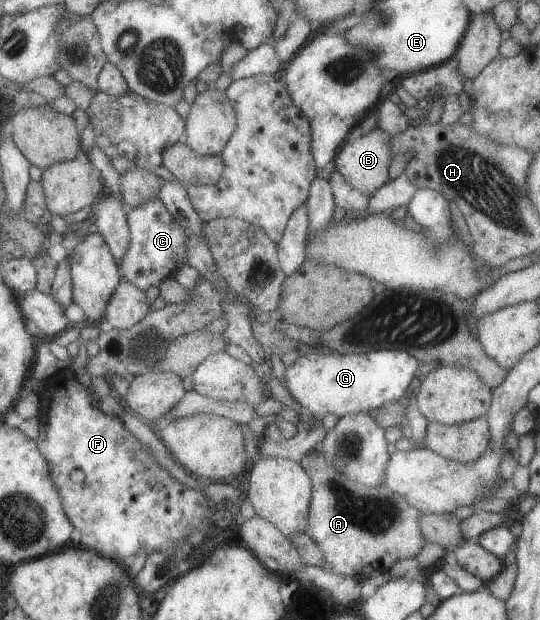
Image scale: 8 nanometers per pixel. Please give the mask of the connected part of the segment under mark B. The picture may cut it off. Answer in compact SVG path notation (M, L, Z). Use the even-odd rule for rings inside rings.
M376 127L364 136L355 133L342 146L334 164L352 187L373 197L391 180L390 168L393 158L390 151L390 138L387 131Z

